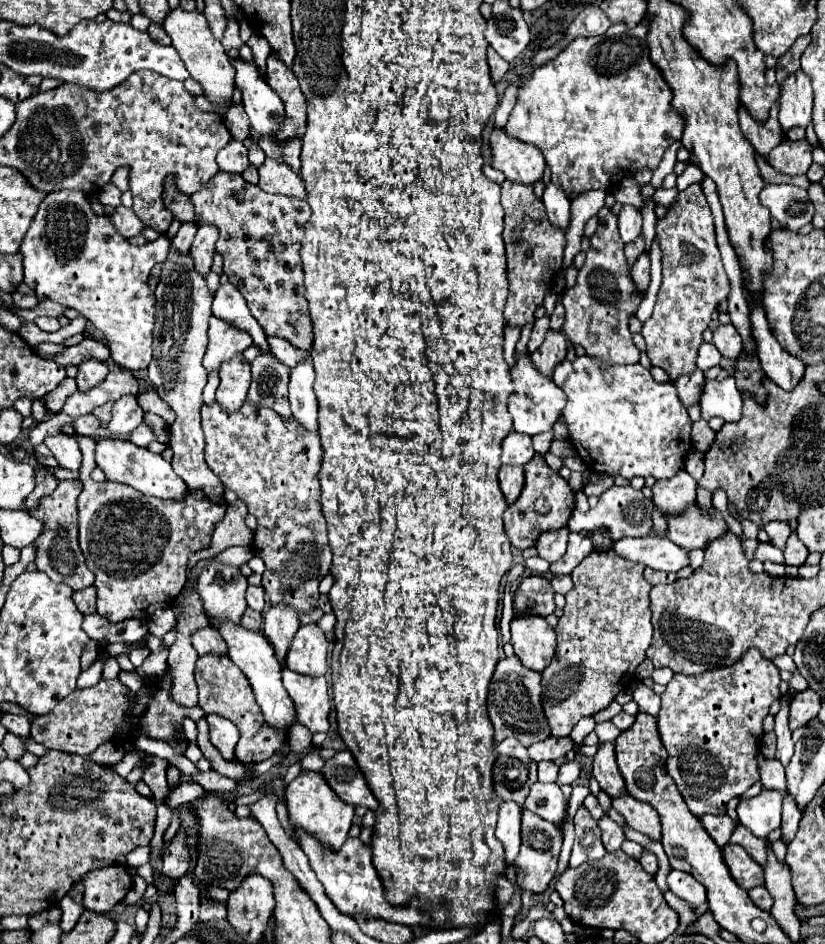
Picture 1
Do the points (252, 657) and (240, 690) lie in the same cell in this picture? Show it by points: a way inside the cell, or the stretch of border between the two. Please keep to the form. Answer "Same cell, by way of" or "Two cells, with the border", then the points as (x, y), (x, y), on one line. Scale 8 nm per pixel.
Two cells, with the border (227, 654), (248, 678), (256, 701), (264, 714), (265, 722), (268, 722), (269, 726), (275, 727), (277, 730), (288, 732)

